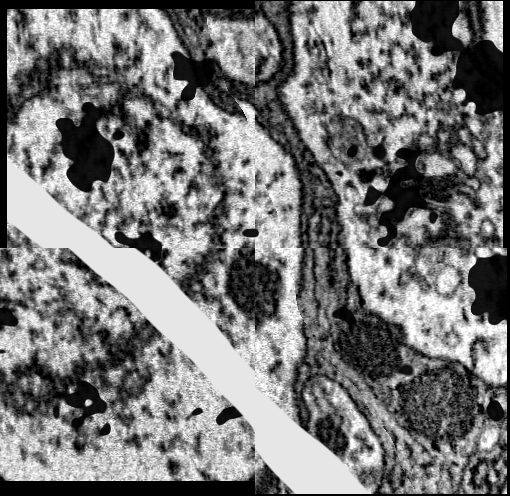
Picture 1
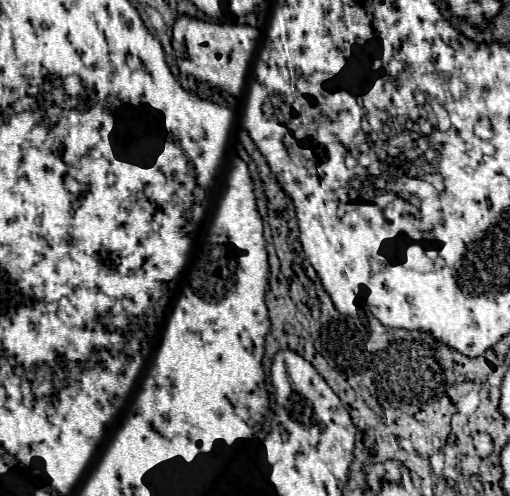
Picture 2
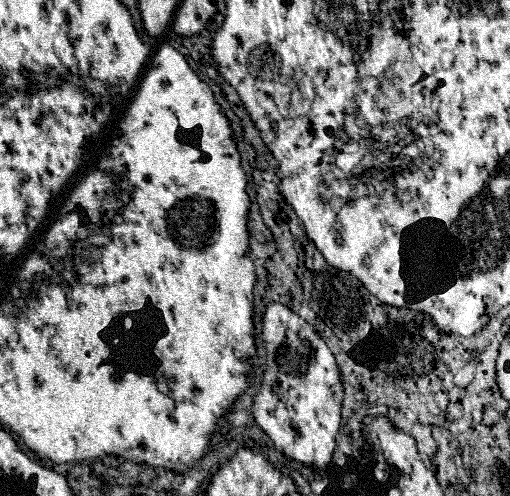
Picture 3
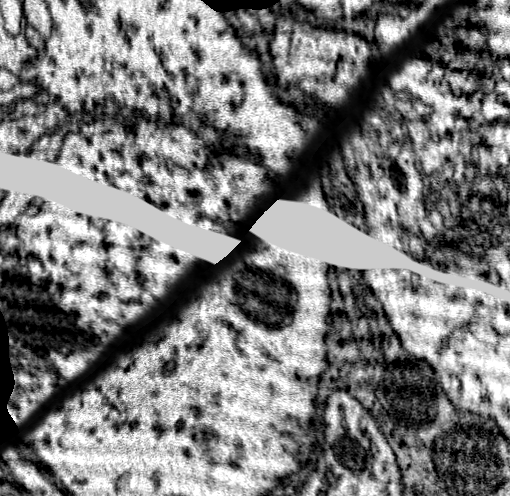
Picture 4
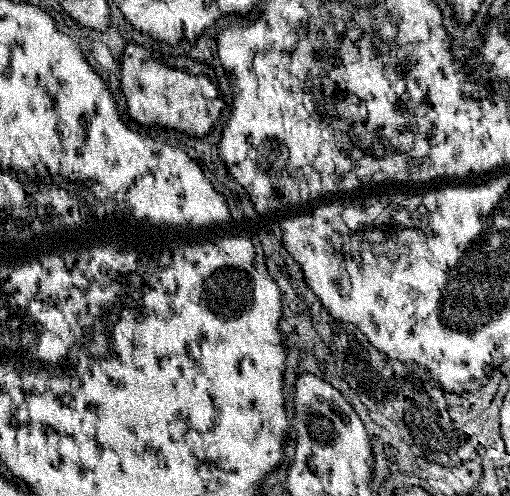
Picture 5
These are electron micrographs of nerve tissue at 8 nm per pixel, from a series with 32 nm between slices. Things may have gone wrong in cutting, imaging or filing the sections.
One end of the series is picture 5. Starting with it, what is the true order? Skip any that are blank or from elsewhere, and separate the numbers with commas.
5, 3, 4, 2, 1

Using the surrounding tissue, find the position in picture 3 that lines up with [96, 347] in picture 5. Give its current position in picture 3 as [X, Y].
[53, 272]

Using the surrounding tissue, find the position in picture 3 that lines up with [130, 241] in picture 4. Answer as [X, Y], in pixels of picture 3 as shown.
[42, 176]

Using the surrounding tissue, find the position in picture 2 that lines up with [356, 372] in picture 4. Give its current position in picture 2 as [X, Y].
[294, 330]

